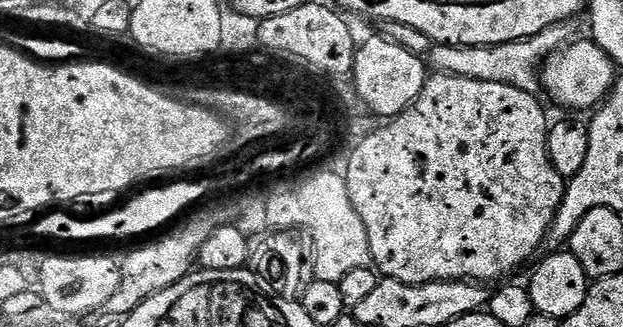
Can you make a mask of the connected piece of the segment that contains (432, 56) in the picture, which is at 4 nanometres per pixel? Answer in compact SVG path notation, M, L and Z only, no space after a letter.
M564 26L547 28L528 40L516 40L513 44L459 48L453 44L433 43L432 51L428 53L426 60L437 73L445 76L474 78L482 82L502 82L521 88L524 92L536 94L542 88L542 65L569 43L570 37L566 29Z

